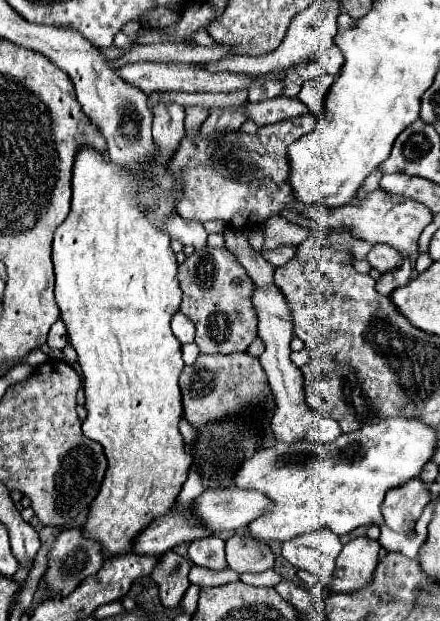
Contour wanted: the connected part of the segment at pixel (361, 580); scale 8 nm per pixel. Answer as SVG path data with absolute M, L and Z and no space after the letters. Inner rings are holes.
M367 534L349 540L339 558L335 568L335 582L331 582L331 592L351 592L363 588L375 570L379 560L379 542L367 538Z

